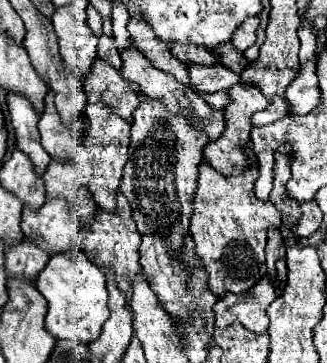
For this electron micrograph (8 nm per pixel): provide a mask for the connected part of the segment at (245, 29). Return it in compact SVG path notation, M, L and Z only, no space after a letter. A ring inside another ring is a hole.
M256 17L254 19L246 19L246 23L242 27L238 27L234 37L231 38L234 49L244 51L250 45L254 45L256 43L256 29L258 29L258 25L260 25L260 19L256 19Z

